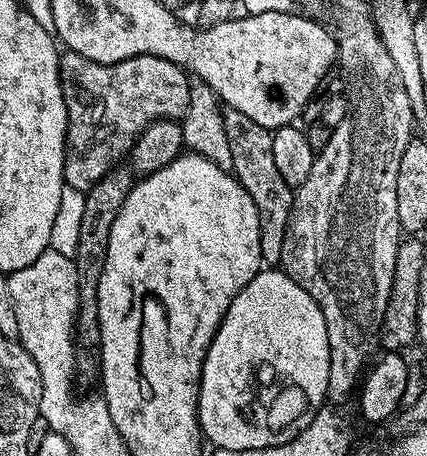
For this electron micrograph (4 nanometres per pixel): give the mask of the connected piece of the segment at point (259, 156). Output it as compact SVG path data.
M225 107L223 114L226 138L230 138L232 172L246 190L246 194L250 194L250 198L258 210L261 261L268 266L279 265L280 255L290 236L294 189L286 186L282 174L278 174L278 165L274 162L272 132L258 126L258 122L254 122L254 118L246 118L246 114L242 114L242 110Z

